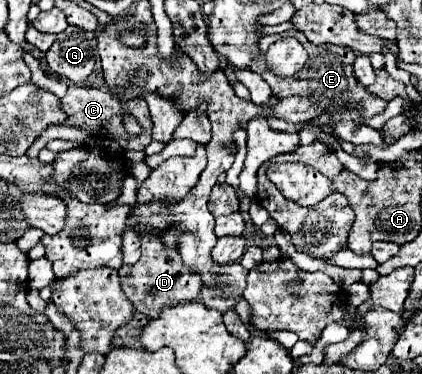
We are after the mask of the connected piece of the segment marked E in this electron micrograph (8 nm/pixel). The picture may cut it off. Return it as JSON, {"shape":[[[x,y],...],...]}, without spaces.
{"shape":[[[290,29],[286,33],[282,33],[282,37],[296,37],[306,53],[308,53],[308,61],[306,65],[294,75],[294,77],[276,77],[274,73],[268,71],[266,63],[264,63],[264,53],[260,51],[260,55],[250,63],[250,71],[256,71],[258,75],[262,75],[262,79],[270,85],[272,93],[280,99],[284,97],[292,97],[292,95],[300,95],[300,97],[306,97],[306,99],[312,99],[312,103],[320,103],[324,105],[324,109],[330,113],[330,111],[336,111],[336,107],[344,109],[346,103],[350,101],[360,101],[362,105],[356,109],[356,111],[348,111],[348,113],[340,113],[340,115],[332,115],[330,113],[330,127],[334,127],[336,121],[358,121],[362,123],[366,117],[372,117],[372,115],[378,115],[386,109],[386,101],[382,99],[376,99],[372,97],[364,87],[360,87],[360,83],[356,83],[354,79],[354,71],[352,71],[352,65],[354,65],[354,51],[348,51],[348,47],[336,47],[336,45],[312,45],[304,39],[304,35],[300,35],[298,31]]]}

